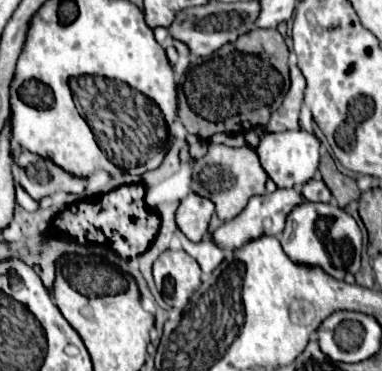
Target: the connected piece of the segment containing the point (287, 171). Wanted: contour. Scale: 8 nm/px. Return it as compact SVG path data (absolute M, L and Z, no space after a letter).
M297 129L297 131L285 131L285 133L271 133L271 135L263 135L259 145L255 147L261 165L265 169L265 173L275 181L275 185L279 189L293 189L293 187L301 187L307 181L311 181L317 173L317 165L319 165L319 141L315 135Z

